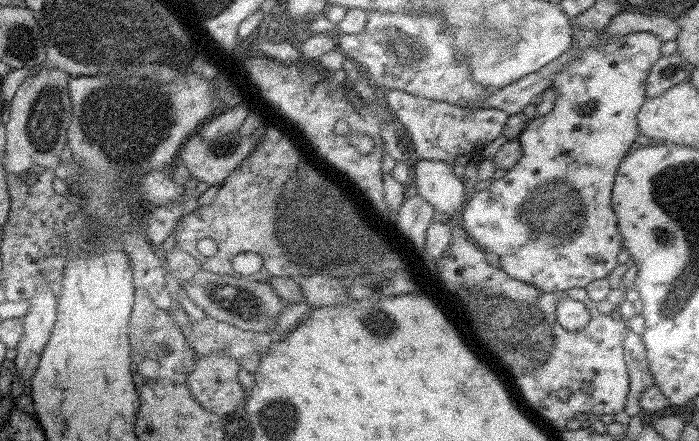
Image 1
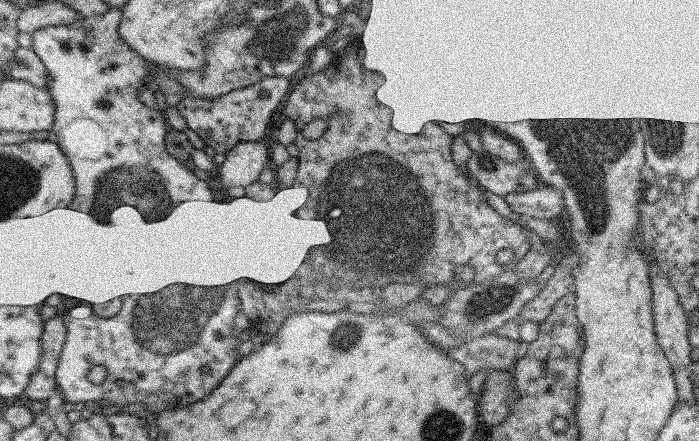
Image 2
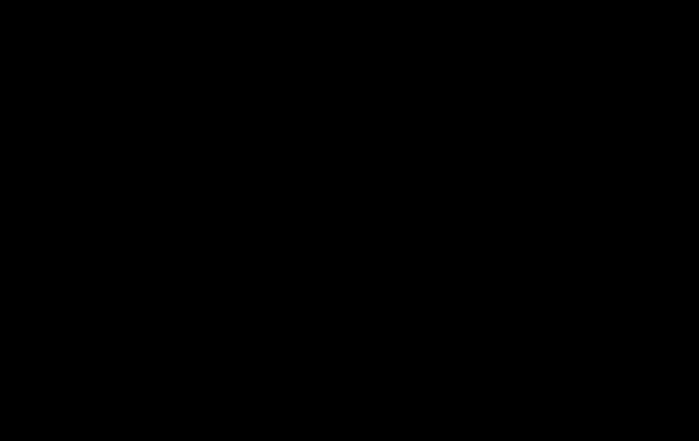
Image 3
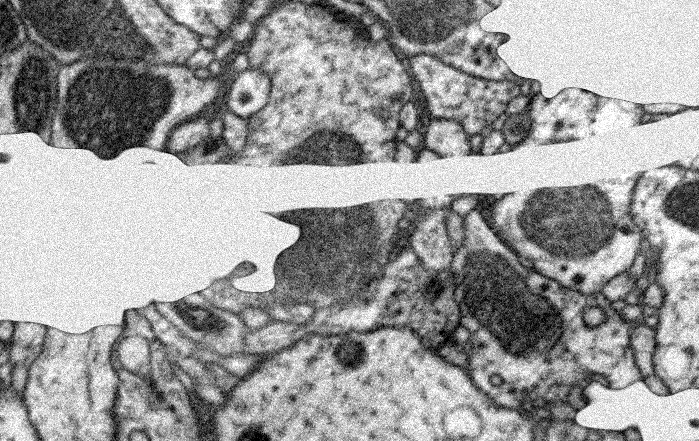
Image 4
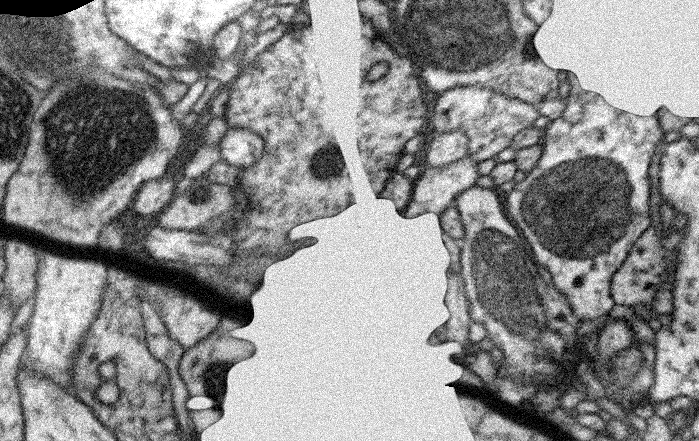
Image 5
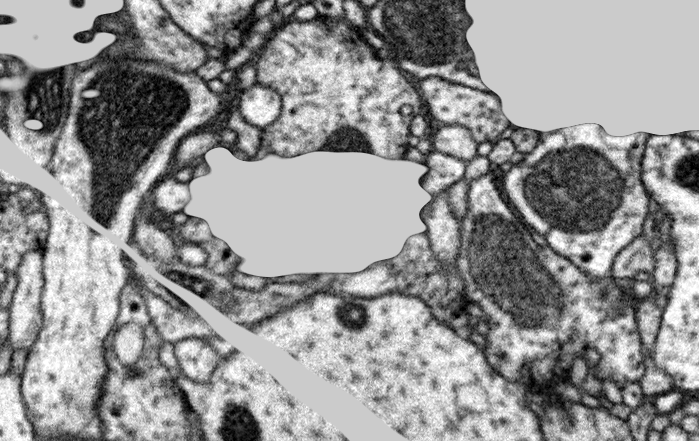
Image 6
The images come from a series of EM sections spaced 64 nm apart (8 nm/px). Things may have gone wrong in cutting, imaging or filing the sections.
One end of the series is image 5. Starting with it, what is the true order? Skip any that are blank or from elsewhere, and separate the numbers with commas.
5, 6, 4, 2, 1

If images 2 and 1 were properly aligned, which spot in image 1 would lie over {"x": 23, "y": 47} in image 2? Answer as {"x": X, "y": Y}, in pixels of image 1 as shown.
{"x": 667, "y": 53}

